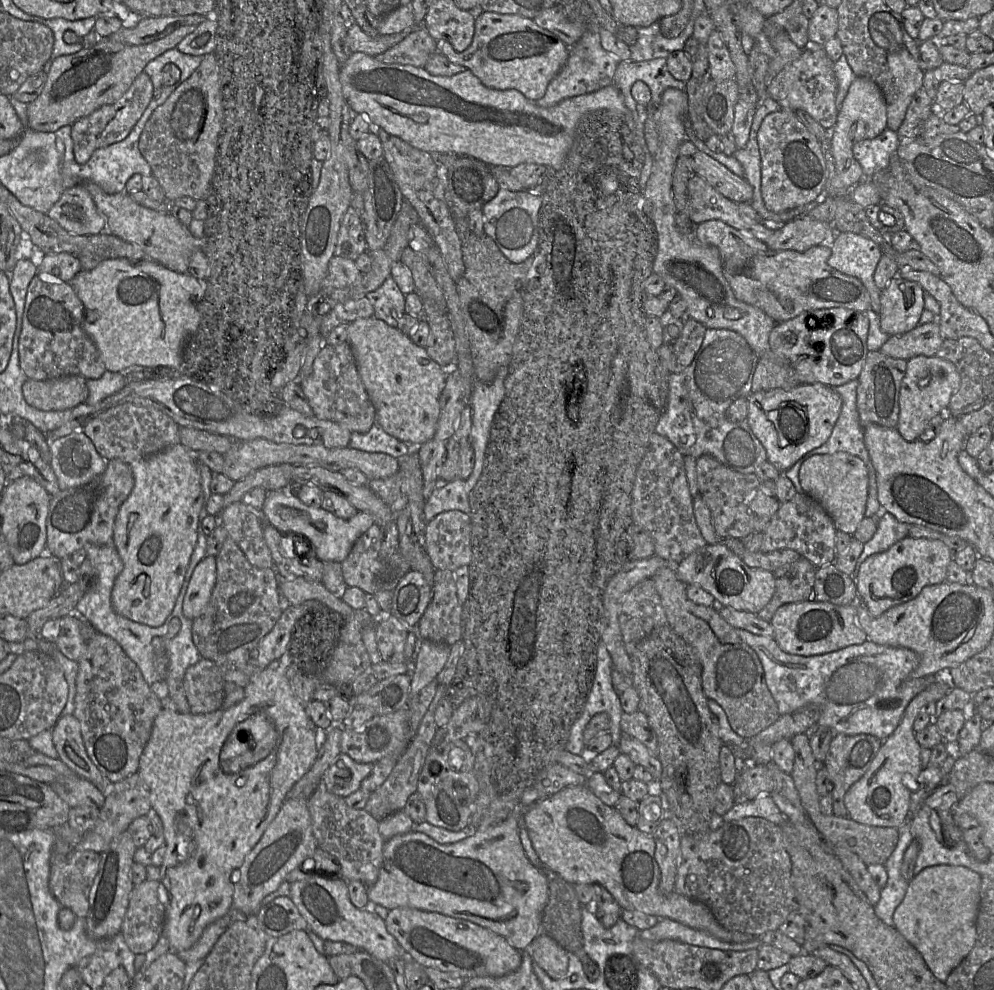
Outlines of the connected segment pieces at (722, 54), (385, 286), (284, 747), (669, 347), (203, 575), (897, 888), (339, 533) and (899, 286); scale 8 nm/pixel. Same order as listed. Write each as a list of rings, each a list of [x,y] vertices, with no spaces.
[[[716,29],[709,35],[706,47],[711,79],[735,79],[736,69],[734,63],[731,60],[727,46]]]
[[[389,277],[378,289],[368,293],[366,298],[374,308],[373,318],[397,328],[398,322],[405,312],[405,295],[393,278]]]
[[[288,653],[279,660],[271,662],[265,669],[252,676],[244,687],[242,701],[228,709],[218,709],[208,714],[182,714],[178,711],[162,709],[155,718],[151,736],[140,756],[138,773],[149,792],[149,800],[163,825],[166,852],[160,867],[160,882],[166,890],[165,925],[162,934],[169,941],[170,951],[175,953],[190,949],[201,937],[204,929],[217,919],[226,915],[233,908],[233,884],[230,881],[232,871],[239,869],[246,855],[260,840],[264,831],[276,817],[286,795],[313,766],[320,746],[320,732],[309,718],[306,708],[295,697],[286,671],[290,667]]]
[[[685,319],[679,337],[657,350],[662,364],[670,374],[684,371],[701,347],[707,328],[694,319]]]
[[[206,555],[196,566],[183,601],[183,614],[191,621],[206,609],[216,583],[216,557]]]
[[[909,821],[898,827],[898,833],[898,843],[884,864],[888,875],[887,884],[880,890],[880,899],[874,906],[876,916],[891,927],[894,927],[894,911],[903,901],[909,884],[901,874],[905,851],[913,840]]]
[[[289,489],[268,491],[262,513],[267,523],[285,536],[297,536],[304,559],[316,557],[322,562],[342,563],[358,538],[374,524],[373,517],[365,512],[358,511],[352,518],[342,519],[322,507],[307,506]]]
[[[899,276],[892,278],[880,294],[879,323],[889,336],[902,335],[914,329],[924,310],[924,290]]]

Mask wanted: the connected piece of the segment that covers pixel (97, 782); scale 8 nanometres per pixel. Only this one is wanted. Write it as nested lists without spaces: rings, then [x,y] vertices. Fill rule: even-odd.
[[[62,715],[51,732],[58,759],[64,762],[75,774],[94,784],[106,796],[111,783],[89,758],[80,732],[80,723],[76,717]]]

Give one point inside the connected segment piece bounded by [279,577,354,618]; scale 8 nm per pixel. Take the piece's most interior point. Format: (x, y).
(298, 590)

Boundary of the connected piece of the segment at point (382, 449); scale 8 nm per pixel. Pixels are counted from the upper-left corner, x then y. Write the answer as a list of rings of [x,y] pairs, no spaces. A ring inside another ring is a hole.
[[[376,421],[366,433],[353,432],[348,447],[370,453],[385,453],[398,460],[411,451],[411,446],[387,434]]]

